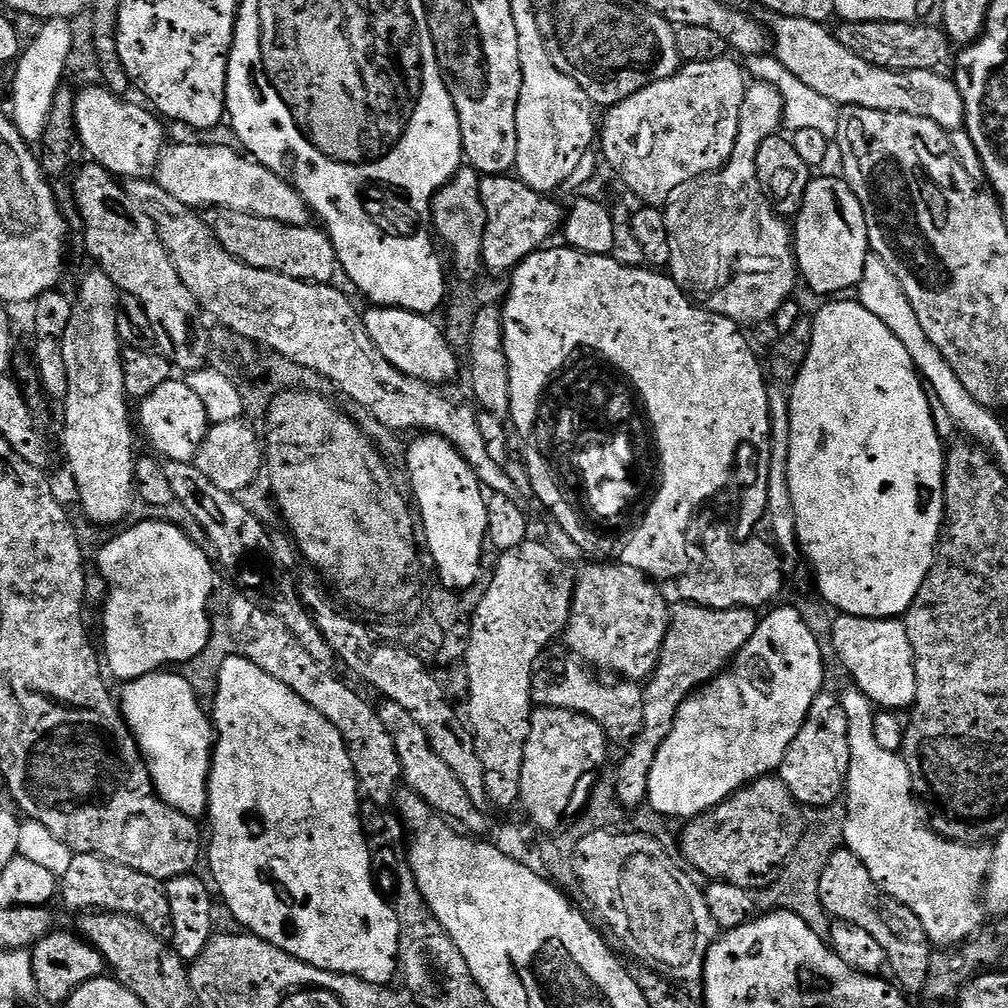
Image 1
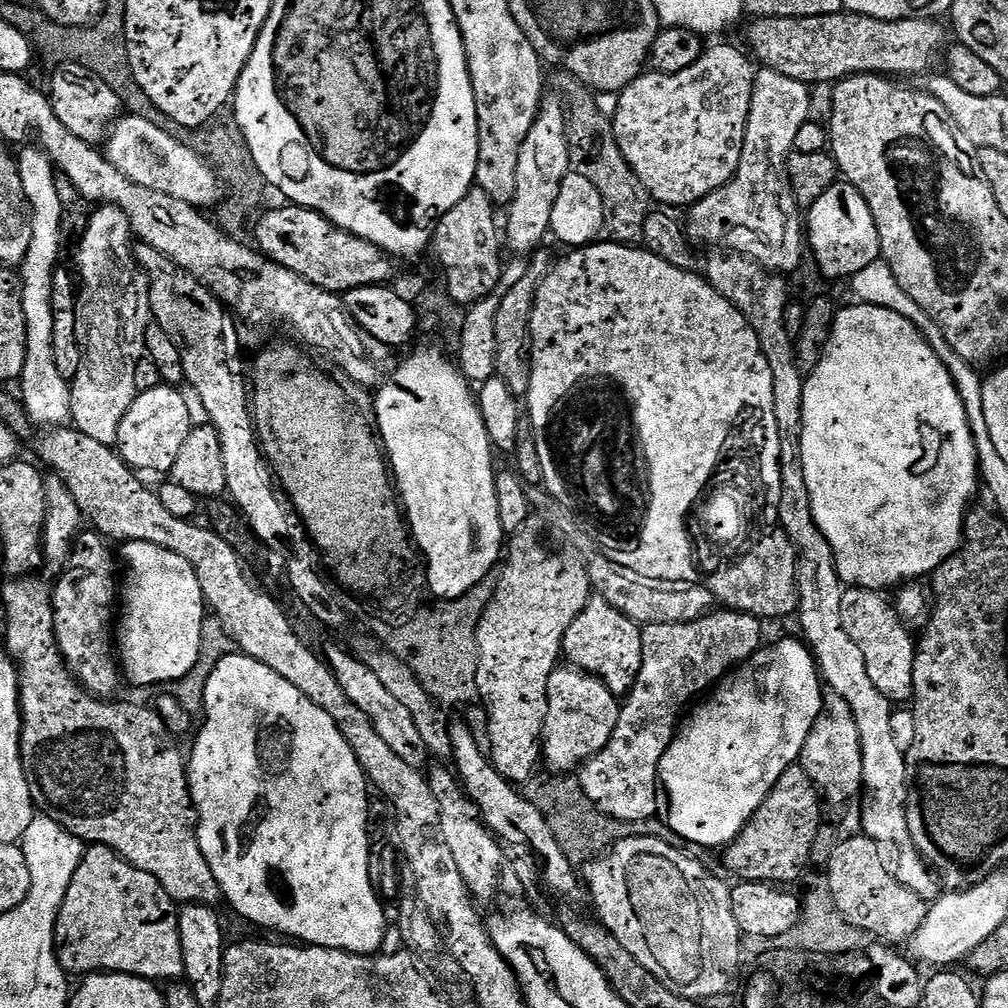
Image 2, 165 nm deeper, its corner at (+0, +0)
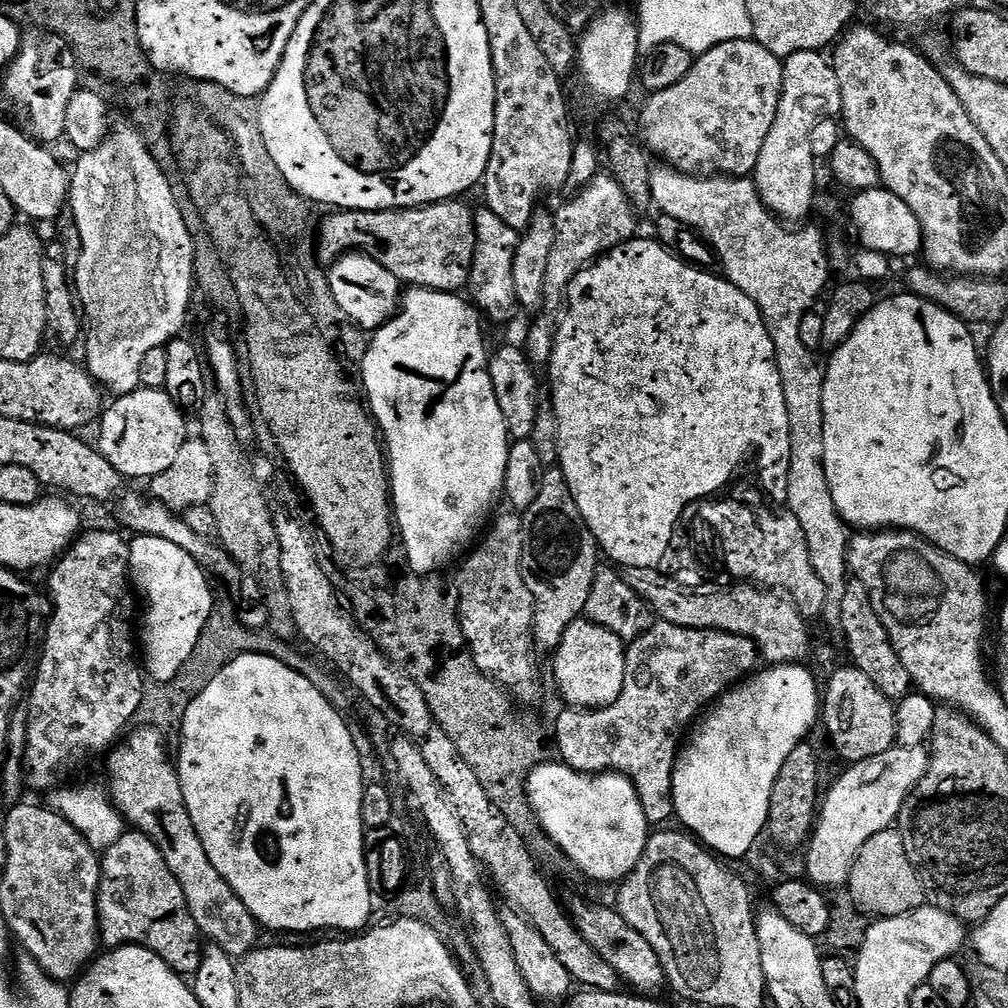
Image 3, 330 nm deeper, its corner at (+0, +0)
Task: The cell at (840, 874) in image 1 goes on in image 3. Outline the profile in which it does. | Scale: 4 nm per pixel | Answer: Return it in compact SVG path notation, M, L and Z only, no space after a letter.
M895 827L882 830L882 834L874 834L874 838L862 846L848 875L846 896L868 918L901 916L925 907L926 893L920 875L906 854L906 842L899 830Z

